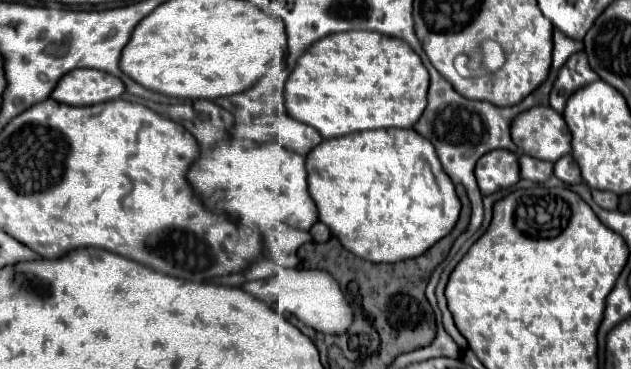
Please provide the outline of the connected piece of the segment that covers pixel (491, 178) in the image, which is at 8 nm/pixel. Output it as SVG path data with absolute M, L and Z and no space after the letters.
M495 149L483 155L475 167L475 179L483 195L507 189L519 181L517 155L505 149Z

